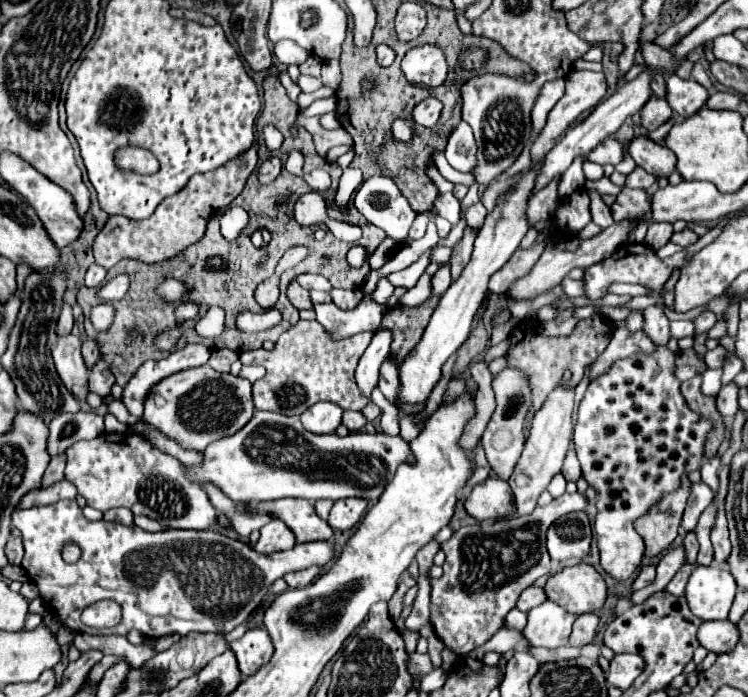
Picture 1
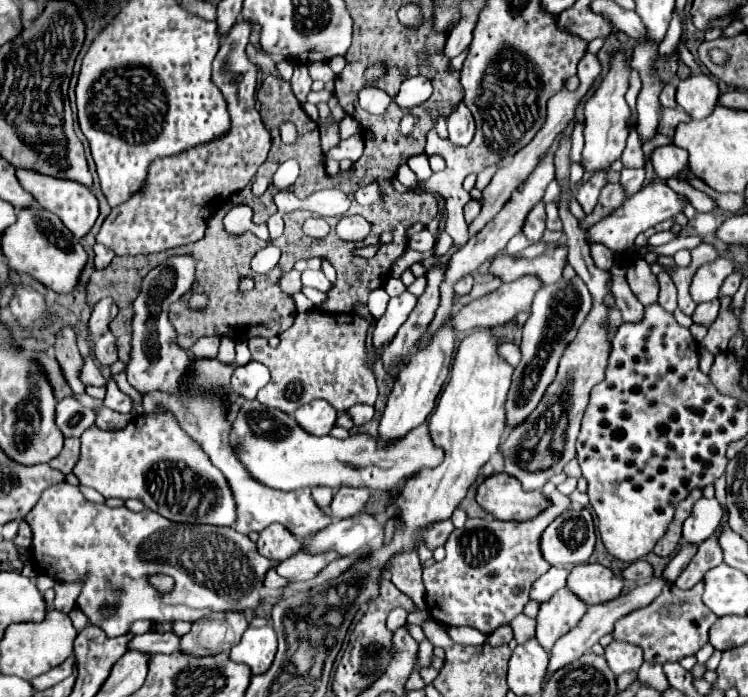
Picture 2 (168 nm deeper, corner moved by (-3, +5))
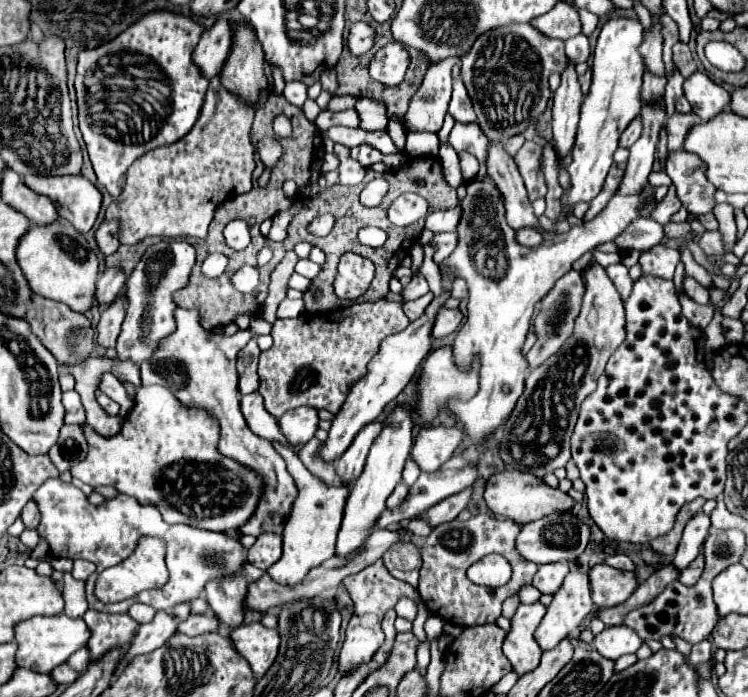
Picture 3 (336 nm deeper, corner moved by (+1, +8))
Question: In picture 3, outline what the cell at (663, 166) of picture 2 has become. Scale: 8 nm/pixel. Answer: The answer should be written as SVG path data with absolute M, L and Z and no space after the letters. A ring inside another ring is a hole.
M668 152L666 158L666 174L672 178L676 186L676 194L682 206L690 214L708 214L714 208L714 192L716 188L708 184L704 176L704 164L700 164L696 154Z

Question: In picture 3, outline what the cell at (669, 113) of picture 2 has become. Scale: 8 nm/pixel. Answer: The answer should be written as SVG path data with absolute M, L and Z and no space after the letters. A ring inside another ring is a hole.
M674 114L666 120L666 132L668 132L668 150L682 150L684 136L688 134L688 128L692 124L698 124L700 118L696 114Z

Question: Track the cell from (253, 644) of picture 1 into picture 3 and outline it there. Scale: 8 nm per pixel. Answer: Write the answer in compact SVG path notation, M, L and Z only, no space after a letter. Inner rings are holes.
M260 622L246 624L236 628L230 634L234 648L248 660L256 678L264 676L264 672L272 666L278 654L278 632L274 628L264 628Z

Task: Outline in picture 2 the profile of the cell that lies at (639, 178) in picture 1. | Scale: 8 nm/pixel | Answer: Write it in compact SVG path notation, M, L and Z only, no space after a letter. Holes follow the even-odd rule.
M632 131L628 137L628 143L622 151L622 159L624 167L644 167L644 155L642 155L642 143L638 139L638 133Z

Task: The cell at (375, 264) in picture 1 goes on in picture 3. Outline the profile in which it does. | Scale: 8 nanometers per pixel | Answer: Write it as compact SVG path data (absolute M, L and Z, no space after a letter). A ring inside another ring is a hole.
M450 208L450 210L440 210L440 212L432 212L426 216L426 228L432 232L454 232L456 224L462 216L462 208Z

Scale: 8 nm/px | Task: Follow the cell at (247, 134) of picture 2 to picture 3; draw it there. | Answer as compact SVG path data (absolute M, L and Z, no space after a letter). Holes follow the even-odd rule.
M220 74L210 80L210 88L206 92L204 112L196 122L196 128L184 140L178 140L170 146L154 148L146 152L128 168L126 184L122 194L108 206L106 220L116 220L118 226L118 240L120 244L138 244L148 236L164 236L164 238L180 238L180 236L207 236L208 224L212 222L214 210L226 200L236 194L249 192L253 185L252 173L256 168L256 147L252 144L250 130L252 130L254 110L240 100L236 94L222 88Z

